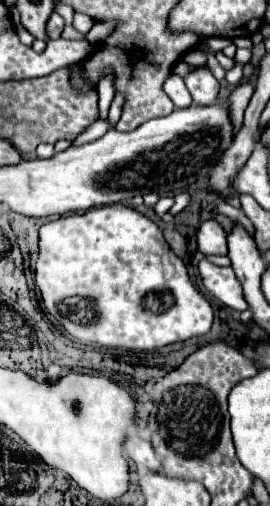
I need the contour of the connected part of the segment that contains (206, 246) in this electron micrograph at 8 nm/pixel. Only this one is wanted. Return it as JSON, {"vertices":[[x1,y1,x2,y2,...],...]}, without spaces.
{"vertices":[[216,219,202,221,198,229,198,251,202,251,204,255,226,255,228,253,226,231]]}

